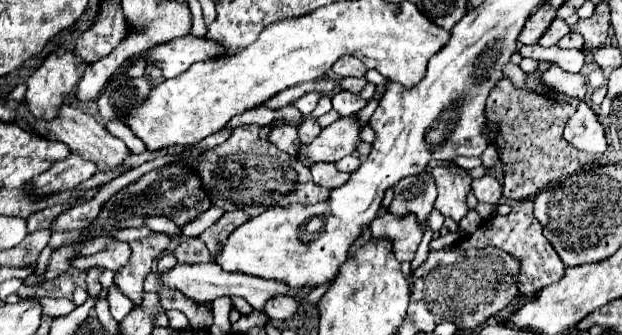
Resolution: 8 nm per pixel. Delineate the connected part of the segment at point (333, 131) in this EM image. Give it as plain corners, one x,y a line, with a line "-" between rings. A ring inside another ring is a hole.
356,114
338,118
334,124
326,126
310,144
304,144
298,150
298,156
306,166
314,162
336,162
356,150
362,128
364,124

